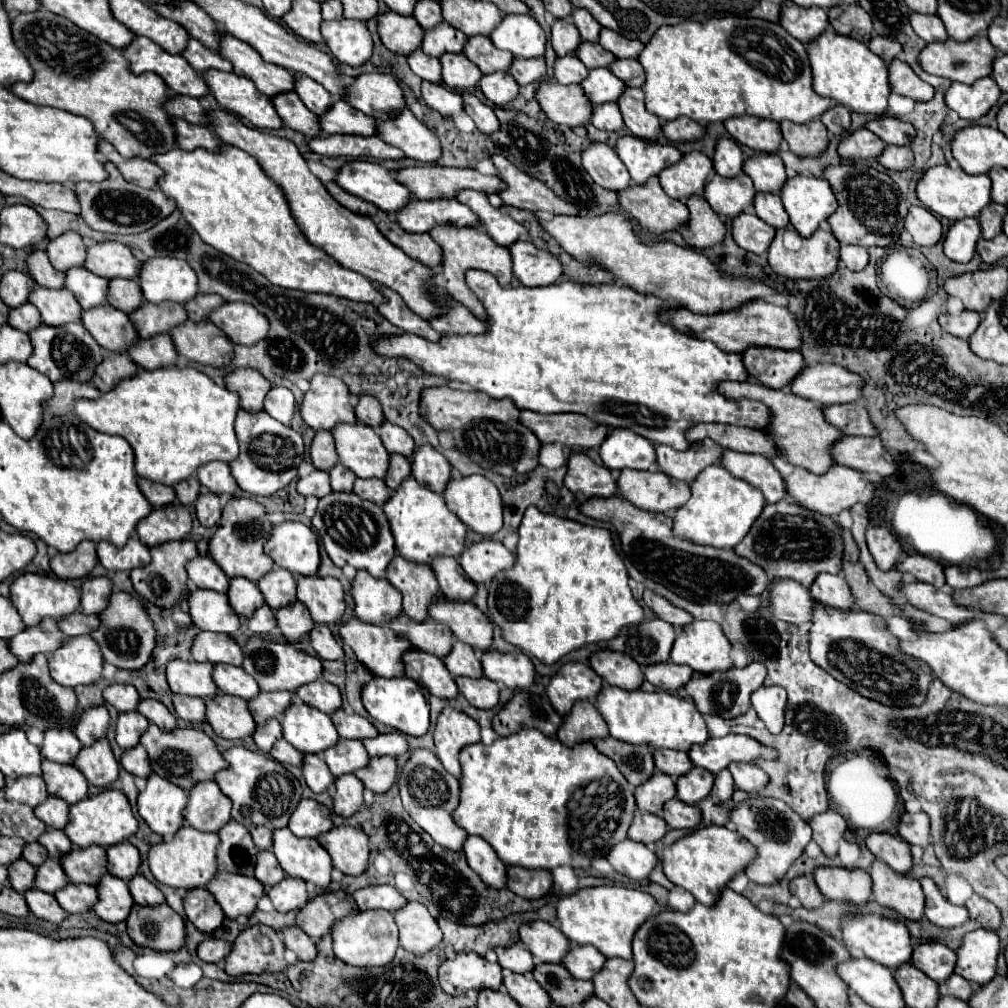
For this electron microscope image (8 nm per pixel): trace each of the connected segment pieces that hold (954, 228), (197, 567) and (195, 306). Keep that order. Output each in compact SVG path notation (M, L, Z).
M966 217L962 221L954 221L944 239L944 253L952 261L966 263L976 253L976 243L980 239L980 225L974 217Z
M198 555L192 561L188 561L186 571L188 571L188 579L196 587L212 589L212 591L218 591L218 593L226 593L228 591L226 573L222 573L222 569L218 569L214 559L208 557L208 555Z
M198 293L198 297L194 297L194 301L188 301L184 307L186 307L186 313L188 313L188 319L190 321L202 321L202 319L208 319L208 313L212 309L216 309L218 305L224 305L224 299L214 295L214 293Z

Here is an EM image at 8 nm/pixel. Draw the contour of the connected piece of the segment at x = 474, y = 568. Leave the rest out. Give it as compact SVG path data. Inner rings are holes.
M482 539L466 547L458 563L472 583L488 583L498 571L514 565L514 555L500 541Z

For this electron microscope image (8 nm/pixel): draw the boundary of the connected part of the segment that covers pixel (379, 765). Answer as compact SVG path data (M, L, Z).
M372 757L366 769L358 769L356 777L372 793L386 793L398 777L398 765L394 757Z

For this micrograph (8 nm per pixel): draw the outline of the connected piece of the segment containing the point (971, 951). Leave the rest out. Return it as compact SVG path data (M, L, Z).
M990 929L970 931L962 937L962 943L956 951L956 969L954 973L962 975L968 981L980 985L988 983L996 975L996 959L1000 953L1000 939Z

